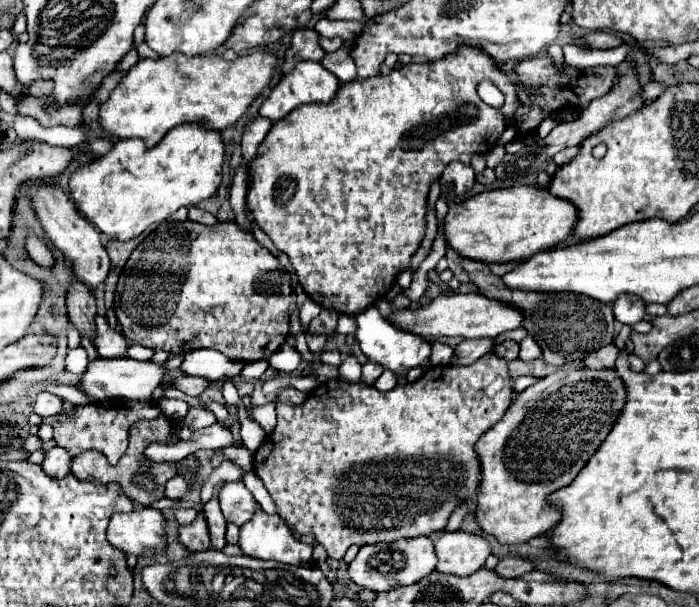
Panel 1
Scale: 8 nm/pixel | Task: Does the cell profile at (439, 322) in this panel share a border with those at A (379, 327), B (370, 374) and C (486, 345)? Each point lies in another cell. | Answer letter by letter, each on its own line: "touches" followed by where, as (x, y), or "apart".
A: touches (410, 330)
B: apart
C: touches (479, 338)

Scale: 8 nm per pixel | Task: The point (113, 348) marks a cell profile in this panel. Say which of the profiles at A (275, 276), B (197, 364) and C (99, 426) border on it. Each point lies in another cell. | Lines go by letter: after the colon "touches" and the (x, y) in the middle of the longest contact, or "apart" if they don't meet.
A: touches (123, 335)
B: apart
C: apart

